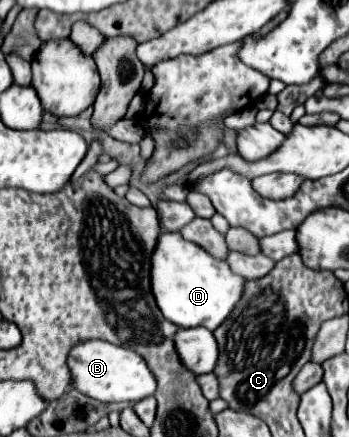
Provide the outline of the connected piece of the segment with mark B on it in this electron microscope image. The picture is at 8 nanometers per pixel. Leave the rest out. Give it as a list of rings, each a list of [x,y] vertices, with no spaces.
[[[90,339],[82,341],[80,345],[74,345],[68,355],[68,367],[72,371],[72,387],[102,403],[142,401],[144,397],[150,397],[156,391],[156,381],[146,361],[138,353],[112,345],[108,341]]]

